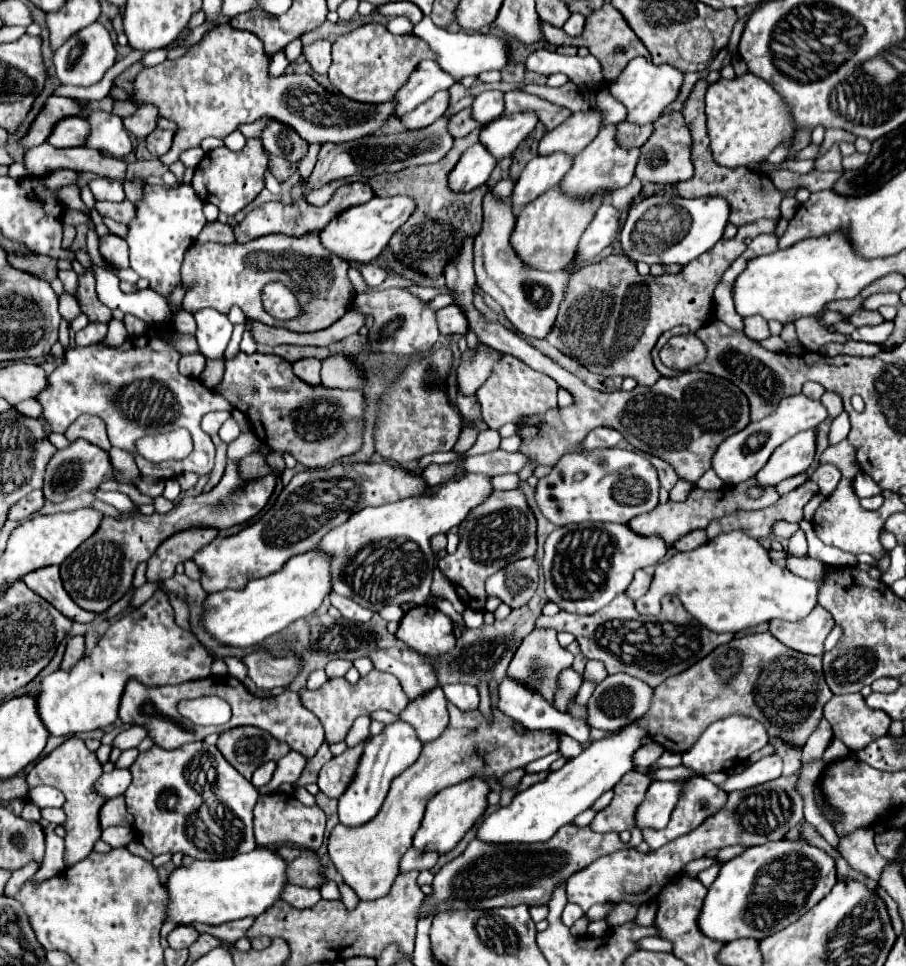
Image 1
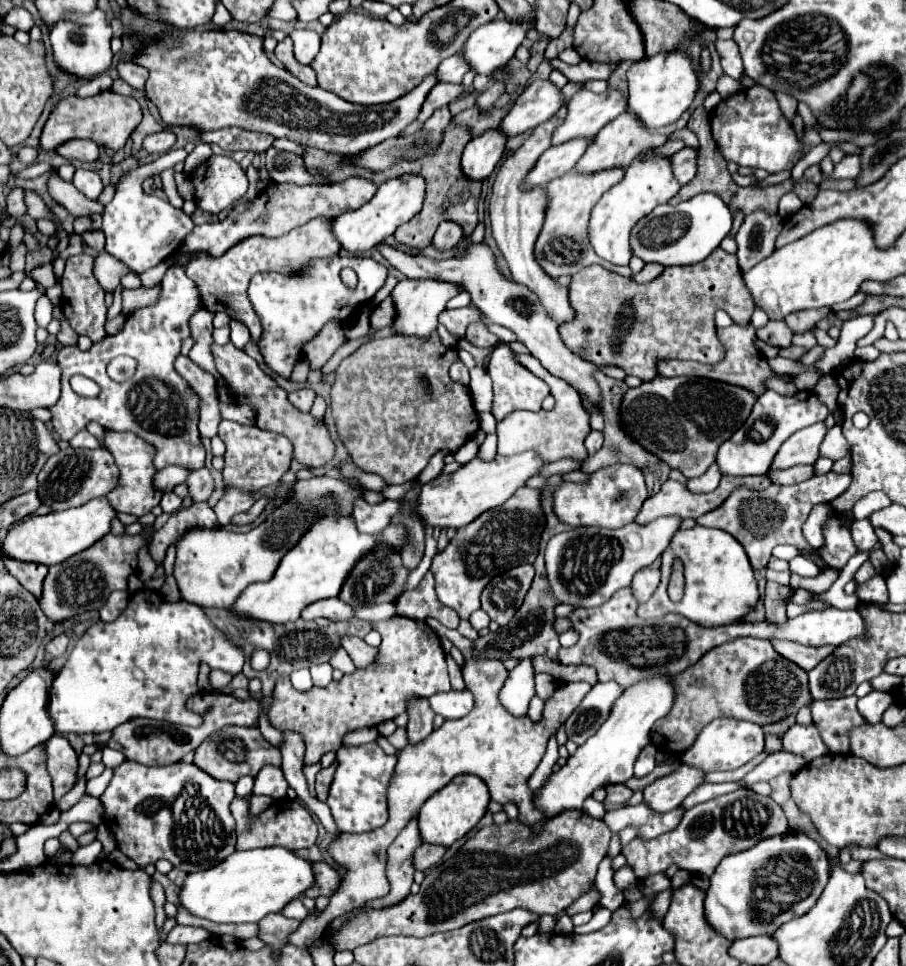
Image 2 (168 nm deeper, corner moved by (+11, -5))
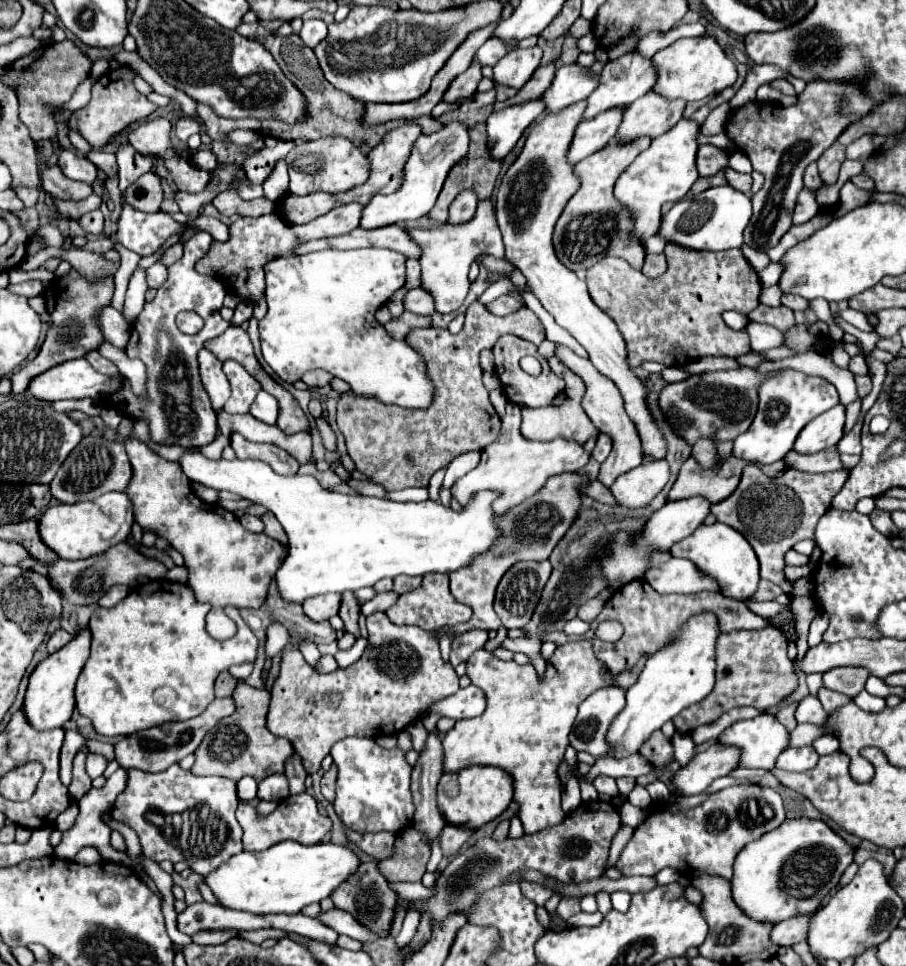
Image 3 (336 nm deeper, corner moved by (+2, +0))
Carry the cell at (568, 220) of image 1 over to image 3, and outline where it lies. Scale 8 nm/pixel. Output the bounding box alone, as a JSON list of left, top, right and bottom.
[554,139,652,271]

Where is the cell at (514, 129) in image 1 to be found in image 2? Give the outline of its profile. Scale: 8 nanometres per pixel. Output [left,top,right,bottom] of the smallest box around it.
[497,80,563,138]

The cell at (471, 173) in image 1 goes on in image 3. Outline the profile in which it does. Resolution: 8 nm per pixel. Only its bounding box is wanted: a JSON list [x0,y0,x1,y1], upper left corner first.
[488,97,544,159]

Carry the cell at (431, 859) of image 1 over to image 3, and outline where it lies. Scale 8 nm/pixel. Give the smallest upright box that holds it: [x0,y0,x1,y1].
[440,823,474,857]

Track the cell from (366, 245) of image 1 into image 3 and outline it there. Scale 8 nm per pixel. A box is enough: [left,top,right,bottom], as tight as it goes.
[360,121,470,229]

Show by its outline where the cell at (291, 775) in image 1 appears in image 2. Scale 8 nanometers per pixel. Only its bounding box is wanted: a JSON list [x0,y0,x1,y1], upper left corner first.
[253,766,289,800]

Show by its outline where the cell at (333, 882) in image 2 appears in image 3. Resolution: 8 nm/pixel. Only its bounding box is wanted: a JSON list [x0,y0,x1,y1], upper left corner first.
[332,863,398,939]

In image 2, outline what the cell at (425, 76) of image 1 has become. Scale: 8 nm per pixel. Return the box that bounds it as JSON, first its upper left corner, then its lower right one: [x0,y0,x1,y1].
[435,56,469,84]

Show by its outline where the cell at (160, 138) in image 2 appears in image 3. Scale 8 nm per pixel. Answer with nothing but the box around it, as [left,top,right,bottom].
[174,117,200,141]

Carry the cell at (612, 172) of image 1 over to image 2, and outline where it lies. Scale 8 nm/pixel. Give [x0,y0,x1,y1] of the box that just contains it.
[573,112,665,174]

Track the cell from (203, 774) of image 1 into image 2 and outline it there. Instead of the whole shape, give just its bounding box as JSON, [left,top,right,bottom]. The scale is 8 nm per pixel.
[101,760,235,874]

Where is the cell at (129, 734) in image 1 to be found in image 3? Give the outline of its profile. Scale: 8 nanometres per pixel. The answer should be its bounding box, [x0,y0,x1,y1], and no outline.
[86,753,108,779]

